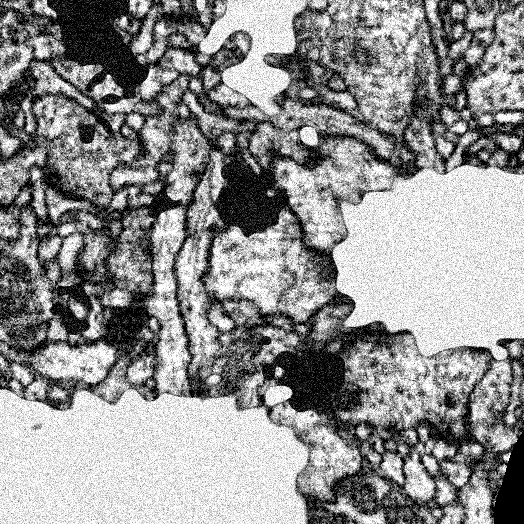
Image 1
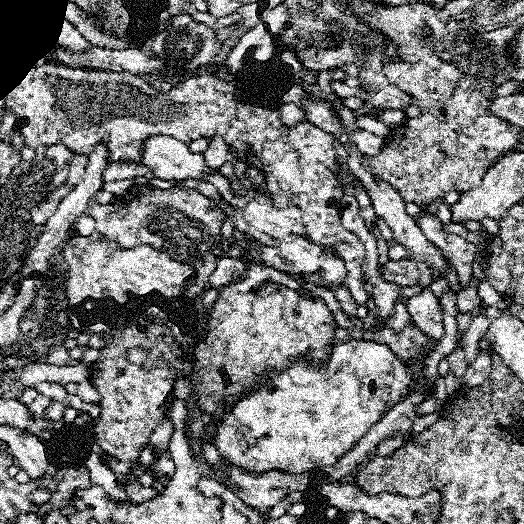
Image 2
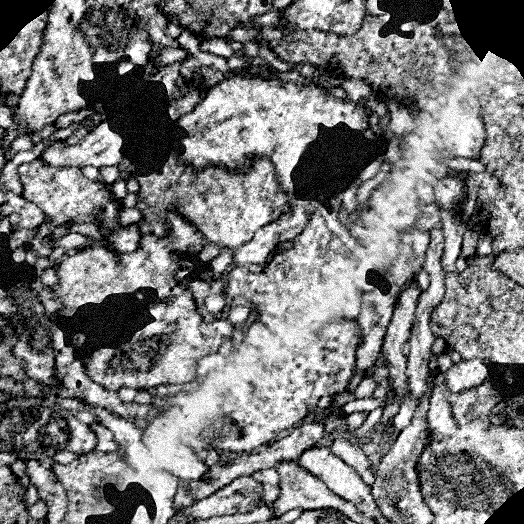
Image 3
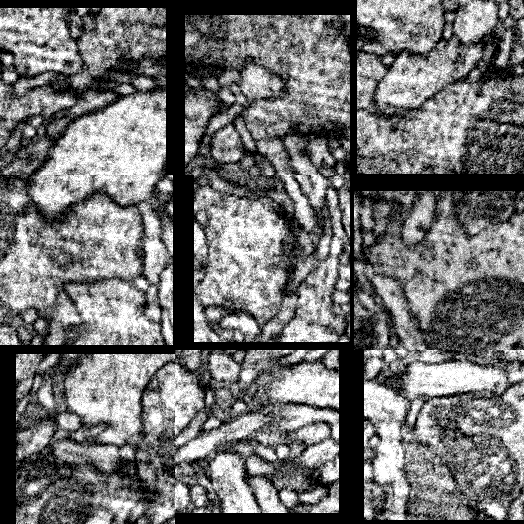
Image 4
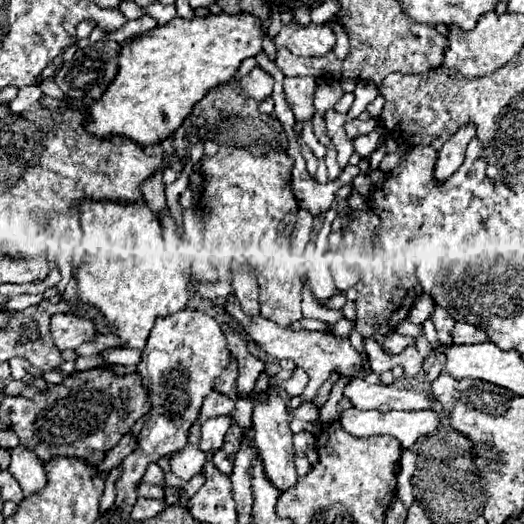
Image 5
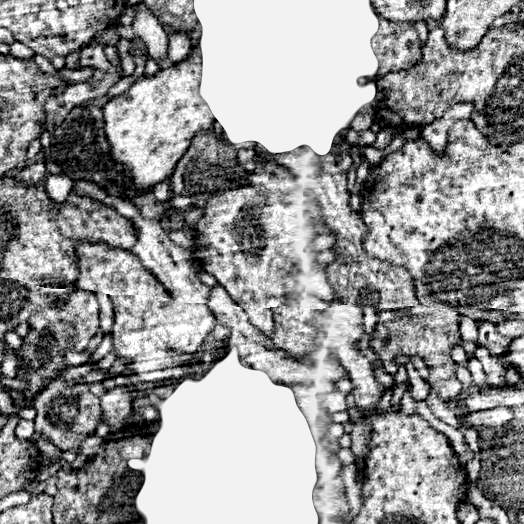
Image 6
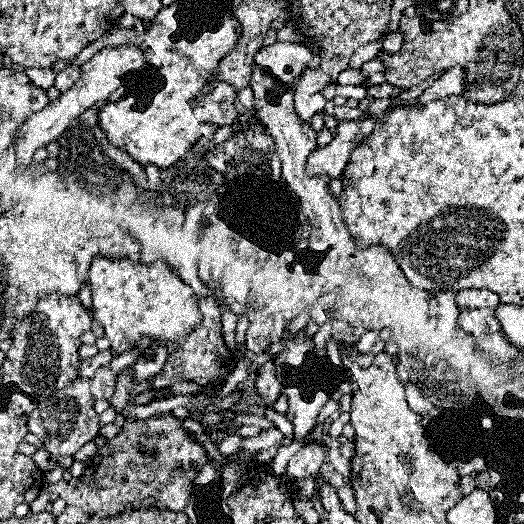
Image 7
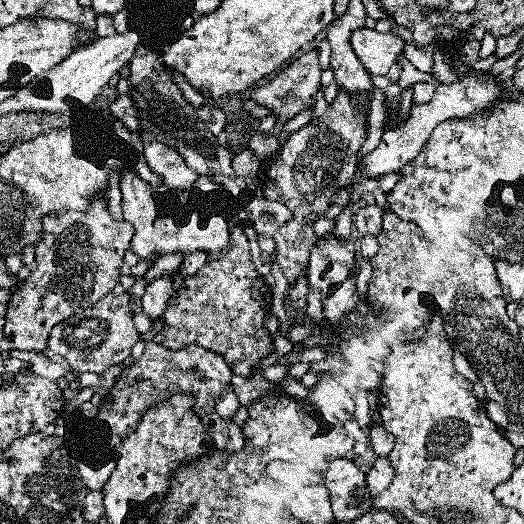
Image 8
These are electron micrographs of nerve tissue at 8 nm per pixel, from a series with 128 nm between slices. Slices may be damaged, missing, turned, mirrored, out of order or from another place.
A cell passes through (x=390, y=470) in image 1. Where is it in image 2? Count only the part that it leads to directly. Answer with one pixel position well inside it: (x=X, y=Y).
(x=58, y=355)

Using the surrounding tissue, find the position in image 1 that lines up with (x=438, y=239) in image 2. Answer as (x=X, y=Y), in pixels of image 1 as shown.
(x=152, y=117)

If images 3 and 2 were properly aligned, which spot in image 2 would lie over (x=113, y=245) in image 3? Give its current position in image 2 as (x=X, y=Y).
(x=160, y=338)

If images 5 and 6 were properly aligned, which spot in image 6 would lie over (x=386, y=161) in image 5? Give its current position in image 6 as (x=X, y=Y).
(x=380, y=163)

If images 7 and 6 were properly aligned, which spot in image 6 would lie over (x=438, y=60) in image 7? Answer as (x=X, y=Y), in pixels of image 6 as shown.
(x=460, y=88)

